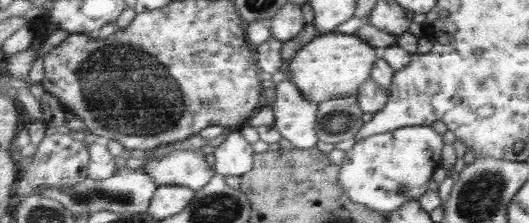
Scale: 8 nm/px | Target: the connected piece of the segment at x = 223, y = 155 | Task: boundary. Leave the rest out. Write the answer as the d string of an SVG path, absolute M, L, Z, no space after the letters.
M232 131L215 146L214 169L218 174L241 177L253 169L255 154L252 144L240 131Z

